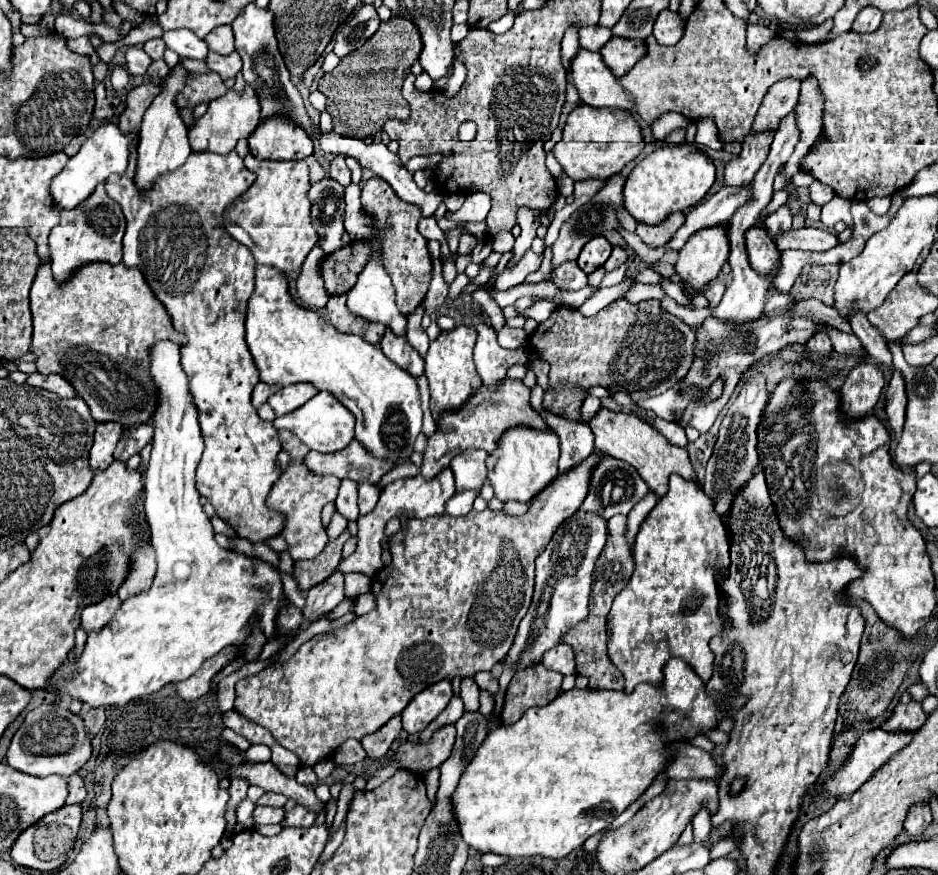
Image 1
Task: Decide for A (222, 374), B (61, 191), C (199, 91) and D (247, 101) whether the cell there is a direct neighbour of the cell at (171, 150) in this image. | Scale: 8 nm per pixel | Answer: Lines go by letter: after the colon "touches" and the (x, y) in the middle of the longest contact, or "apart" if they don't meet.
A: touches (156, 179)
B: touches (139, 140)
C: touches (181, 92)
D: touches (188, 139)

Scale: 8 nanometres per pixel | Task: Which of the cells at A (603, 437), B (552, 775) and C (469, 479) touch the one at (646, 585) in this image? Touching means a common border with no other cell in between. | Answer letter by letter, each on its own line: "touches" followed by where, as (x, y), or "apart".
A: touches (681, 477)
B: touches (663, 674)
C: apart

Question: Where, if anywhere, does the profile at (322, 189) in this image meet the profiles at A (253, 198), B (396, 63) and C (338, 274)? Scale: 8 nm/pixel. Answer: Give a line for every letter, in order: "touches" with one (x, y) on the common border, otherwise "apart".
A: touches (310, 212)
B: apart
C: touches (333, 251)

